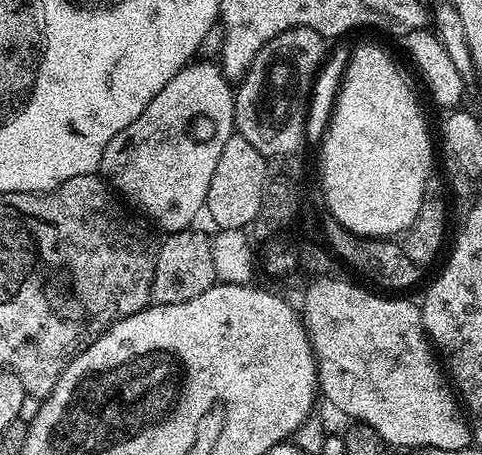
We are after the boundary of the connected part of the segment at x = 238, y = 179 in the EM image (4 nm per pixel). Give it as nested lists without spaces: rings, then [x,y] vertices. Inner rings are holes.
[[[232,135],[224,142],[224,150],[220,150],[220,158],[216,162],[216,171],[212,173],[212,182],[208,182],[205,215],[218,230],[237,228],[249,229],[249,224],[262,215],[264,203],[264,175],[262,176],[264,158],[248,138]]]

